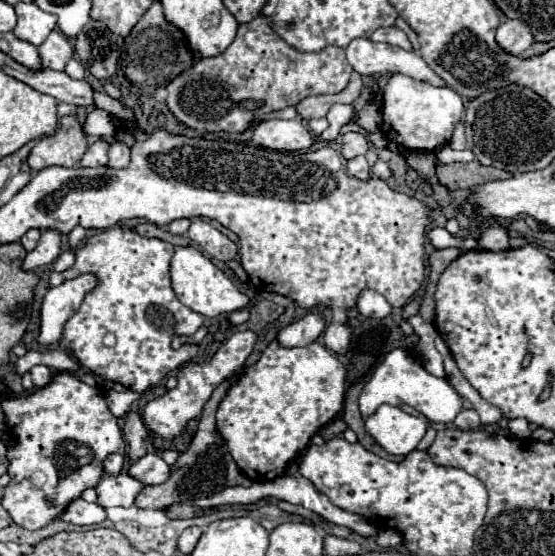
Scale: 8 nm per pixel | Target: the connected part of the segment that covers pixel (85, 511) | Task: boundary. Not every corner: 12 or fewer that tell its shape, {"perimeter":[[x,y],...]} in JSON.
{"perimeter":[[78,497],[60,519],[74,525],[96,525],[106,519],[98,503]]}

